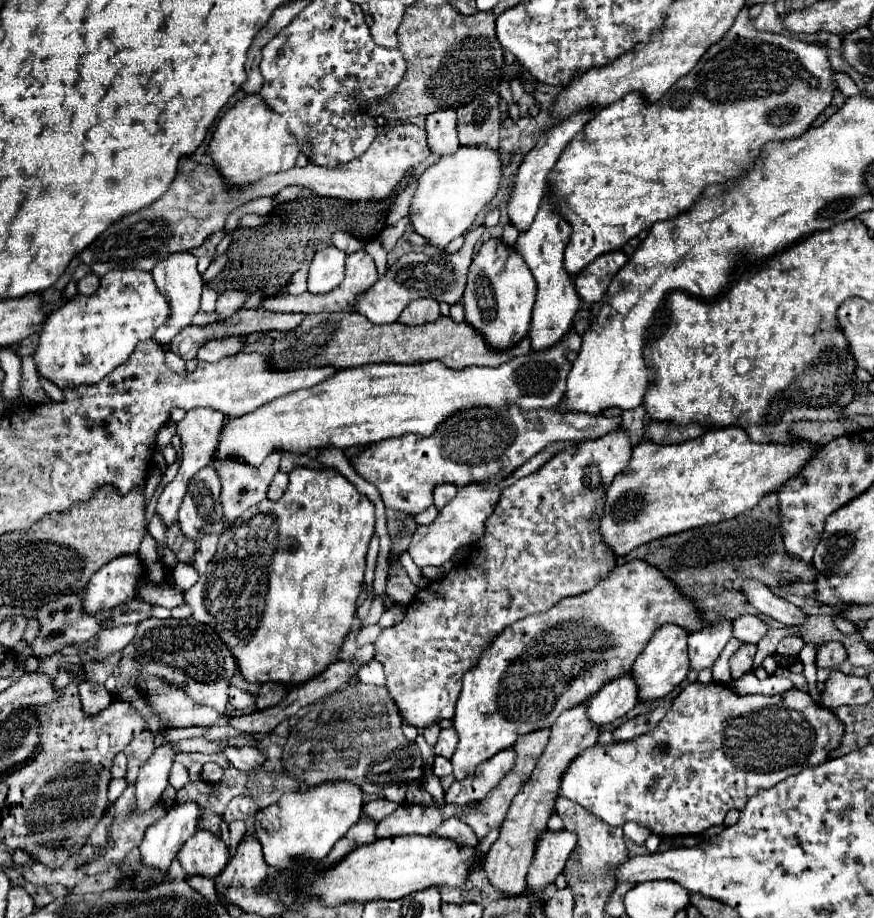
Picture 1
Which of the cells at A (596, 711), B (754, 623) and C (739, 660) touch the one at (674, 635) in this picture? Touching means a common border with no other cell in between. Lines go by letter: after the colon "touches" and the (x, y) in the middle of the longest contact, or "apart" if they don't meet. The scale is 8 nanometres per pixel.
A: touches (636, 684)
B: apart
C: apart

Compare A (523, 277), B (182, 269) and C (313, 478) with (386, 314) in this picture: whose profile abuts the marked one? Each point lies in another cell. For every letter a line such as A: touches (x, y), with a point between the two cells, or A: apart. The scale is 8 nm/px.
A: touches (469, 267)
B: apart
C: apart

